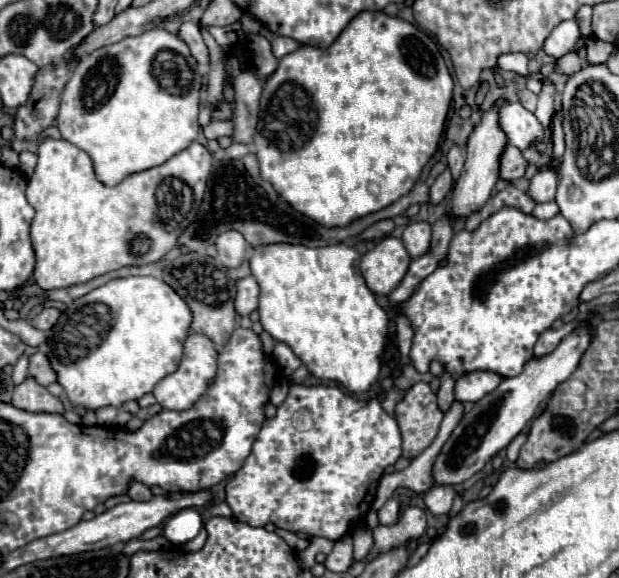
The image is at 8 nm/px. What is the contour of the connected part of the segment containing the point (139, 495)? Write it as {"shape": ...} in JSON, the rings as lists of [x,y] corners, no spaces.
{"shape":[[[131,481],[129,489],[127,489],[127,495],[129,495],[131,499],[135,499],[135,501],[147,501],[147,499],[151,497],[151,491],[149,491],[147,485],[143,485],[143,483],[139,483],[139,481]]]}

